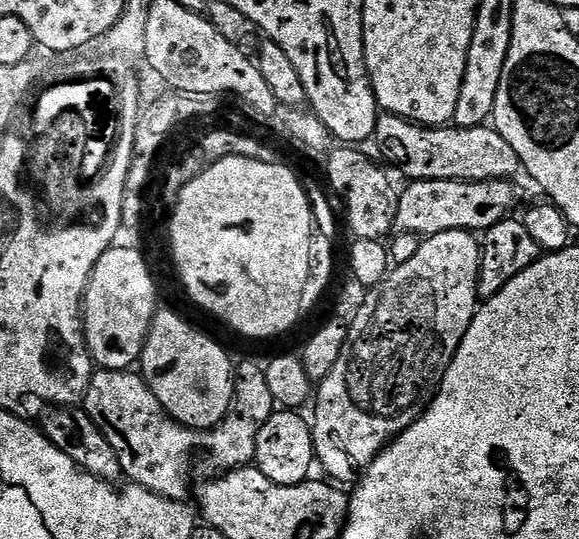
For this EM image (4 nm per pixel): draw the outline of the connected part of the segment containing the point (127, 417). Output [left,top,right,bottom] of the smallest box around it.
[81,369,193,500]

